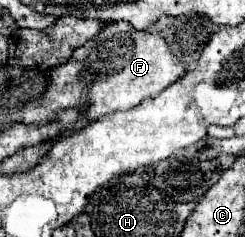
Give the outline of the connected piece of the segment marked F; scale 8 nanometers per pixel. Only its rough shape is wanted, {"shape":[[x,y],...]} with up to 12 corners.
{"shape":[[106,26],[52,68],[44,124],[90,102],[86,118],[128,110],[184,76],[160,34]]}

